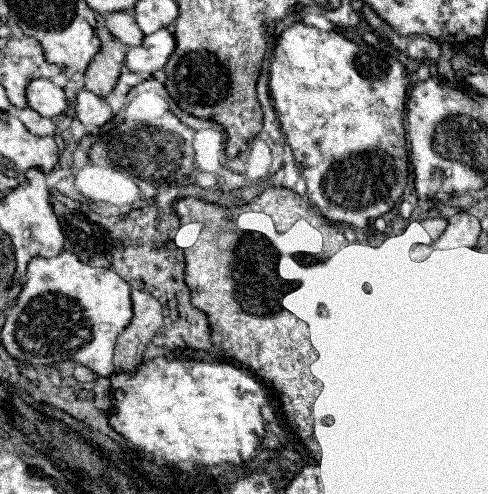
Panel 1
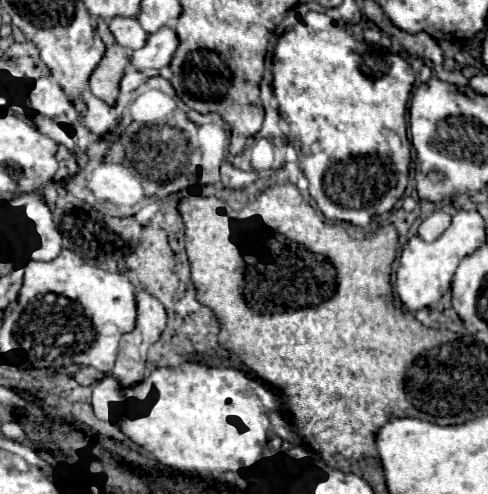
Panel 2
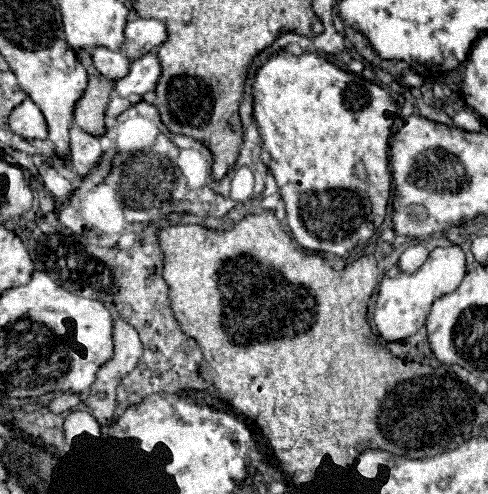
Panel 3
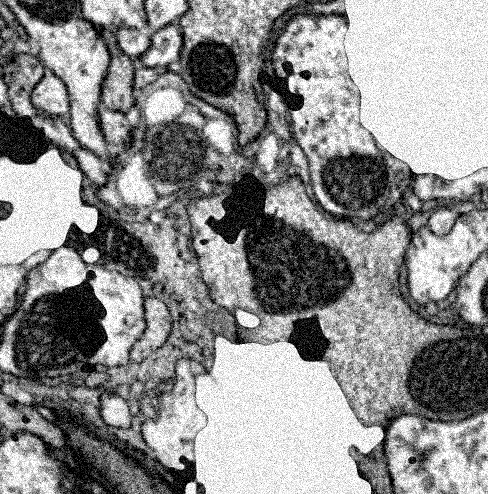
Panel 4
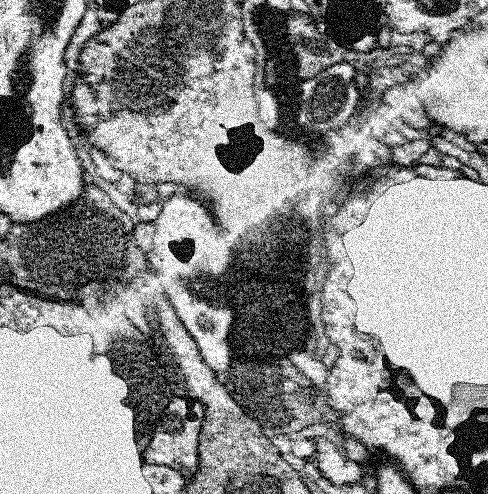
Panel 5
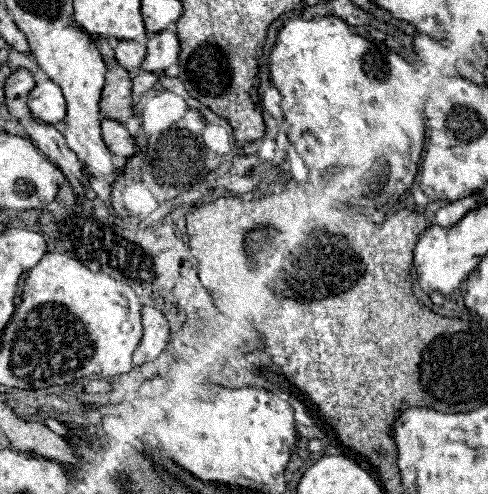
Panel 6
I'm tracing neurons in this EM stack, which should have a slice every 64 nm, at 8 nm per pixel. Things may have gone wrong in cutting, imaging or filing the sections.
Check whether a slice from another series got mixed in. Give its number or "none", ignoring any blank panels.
5

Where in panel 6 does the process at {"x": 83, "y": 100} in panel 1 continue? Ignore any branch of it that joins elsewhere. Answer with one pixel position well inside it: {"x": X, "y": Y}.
{"x": 122, "y": 143}

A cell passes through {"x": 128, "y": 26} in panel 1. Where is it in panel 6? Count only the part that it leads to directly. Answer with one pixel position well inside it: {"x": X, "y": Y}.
{"x": 131, "y": 54}

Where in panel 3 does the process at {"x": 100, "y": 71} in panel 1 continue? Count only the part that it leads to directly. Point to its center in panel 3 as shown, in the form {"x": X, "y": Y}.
{"x": 91, "y": 116}

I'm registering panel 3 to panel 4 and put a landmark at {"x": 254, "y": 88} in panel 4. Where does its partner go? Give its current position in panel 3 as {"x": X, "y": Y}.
{"x": 233, "y": 118}

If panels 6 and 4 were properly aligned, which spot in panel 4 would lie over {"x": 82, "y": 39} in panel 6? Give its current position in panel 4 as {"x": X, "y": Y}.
{"x": 88, "y": 33}

